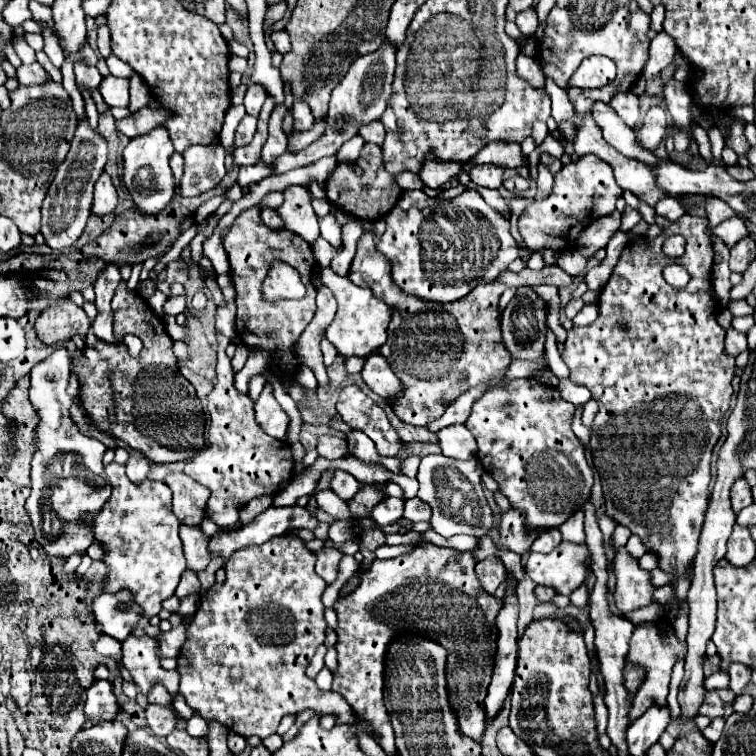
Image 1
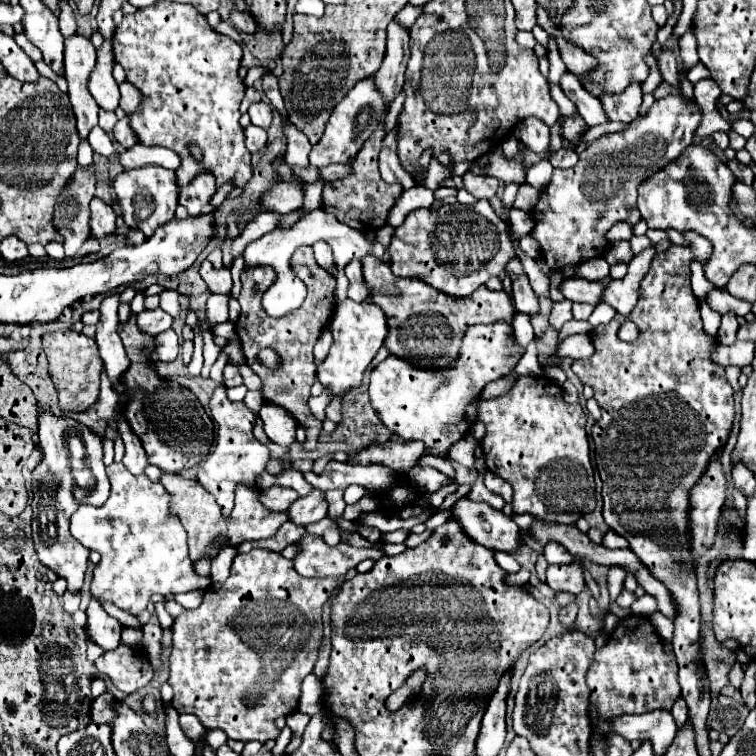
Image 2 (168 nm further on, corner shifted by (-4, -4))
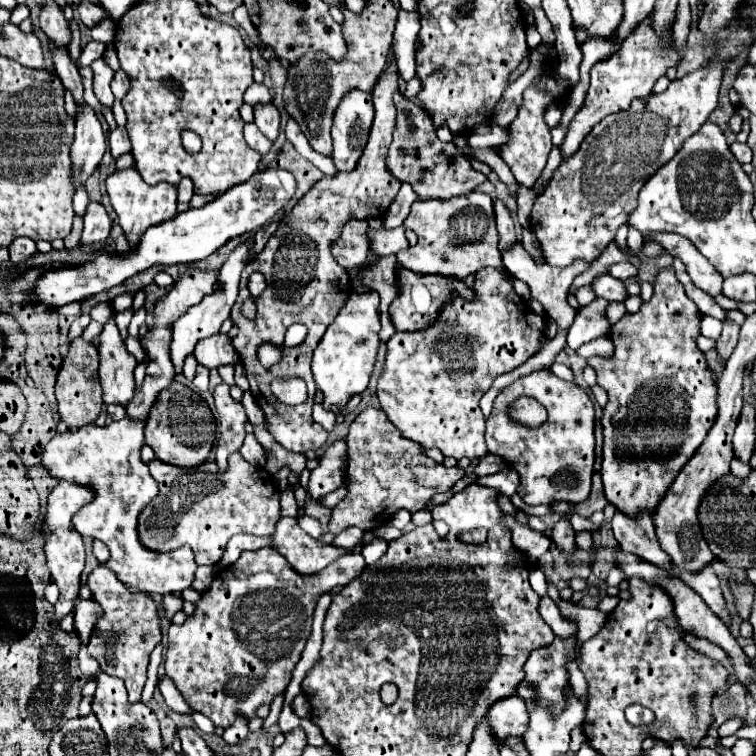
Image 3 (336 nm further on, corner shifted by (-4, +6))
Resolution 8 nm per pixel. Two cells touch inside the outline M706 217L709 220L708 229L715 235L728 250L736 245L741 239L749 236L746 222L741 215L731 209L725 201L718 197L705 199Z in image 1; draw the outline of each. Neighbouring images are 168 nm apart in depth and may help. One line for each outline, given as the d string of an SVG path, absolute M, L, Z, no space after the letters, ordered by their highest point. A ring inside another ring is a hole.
M707 197L704 204L705 210L707 210L706 217L709 220L709 230L713 230L713 228L719 223L722 223L722 221L739 215L734 209L731 209L725 201L718 199L718 197Z
M741 215L722 221L722 223L719 223L711 230L711 234L715 235L715 238L718 238L728 250L741 241L741 239L749 236L745 219Z

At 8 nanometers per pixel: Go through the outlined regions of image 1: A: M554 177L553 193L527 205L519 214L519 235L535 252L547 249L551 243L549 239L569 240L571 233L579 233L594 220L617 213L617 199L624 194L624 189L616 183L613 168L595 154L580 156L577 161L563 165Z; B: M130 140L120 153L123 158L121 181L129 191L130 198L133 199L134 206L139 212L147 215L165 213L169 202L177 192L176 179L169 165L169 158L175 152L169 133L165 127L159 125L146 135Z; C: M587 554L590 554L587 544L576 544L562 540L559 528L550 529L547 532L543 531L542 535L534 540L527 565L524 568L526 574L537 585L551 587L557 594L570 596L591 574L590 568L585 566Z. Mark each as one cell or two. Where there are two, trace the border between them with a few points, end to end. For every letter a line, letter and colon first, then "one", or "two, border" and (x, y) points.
A: one
B: one
C: two, border (562, 540), (546, 553), (531, 552)

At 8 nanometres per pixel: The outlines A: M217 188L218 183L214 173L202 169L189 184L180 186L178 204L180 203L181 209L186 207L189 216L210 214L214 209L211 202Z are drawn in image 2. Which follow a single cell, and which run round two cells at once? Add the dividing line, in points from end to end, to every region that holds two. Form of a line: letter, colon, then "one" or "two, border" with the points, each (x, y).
A: one

